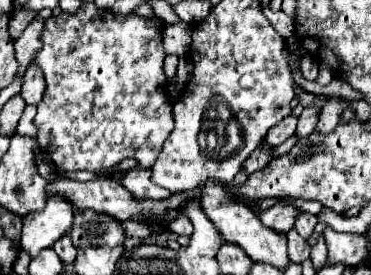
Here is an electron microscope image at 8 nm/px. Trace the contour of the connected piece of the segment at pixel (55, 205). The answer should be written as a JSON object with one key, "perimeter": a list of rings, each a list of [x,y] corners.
{"perimeter":[[[48,199],[42,213],[30,213],[22,221],[20,249],[32,259],[46,247],[52,247],[72,225],[74,209],[64,199]]]}

